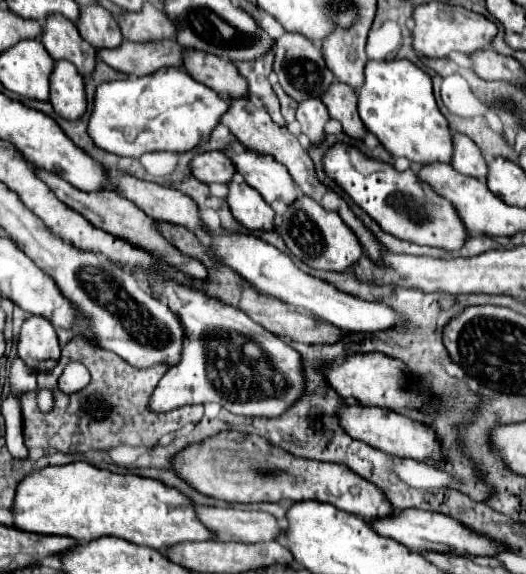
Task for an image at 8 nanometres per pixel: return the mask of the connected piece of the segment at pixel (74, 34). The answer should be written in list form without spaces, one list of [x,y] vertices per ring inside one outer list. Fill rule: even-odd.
[[[61,16],[47,18],[41,42],[53,60],[67,60],[75,64],[77,72],[83,78],[89,78],[93,74],[97,62],[95,48],[81,38],[77,26],[67,18]]]

